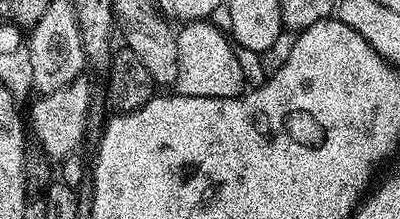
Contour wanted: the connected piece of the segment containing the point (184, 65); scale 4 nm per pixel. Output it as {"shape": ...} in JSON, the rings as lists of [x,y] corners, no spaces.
{"shape":[[[208,19],[190,21],[179,26],[176,42],[178,43],[178,79],[174,89],[181,97],[239,97],[245,92],[246,82],[242,67],[238,67],[238,55],[229,34]]]}

